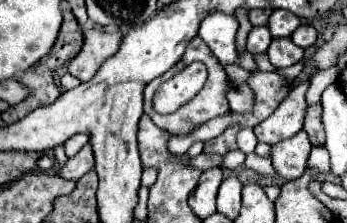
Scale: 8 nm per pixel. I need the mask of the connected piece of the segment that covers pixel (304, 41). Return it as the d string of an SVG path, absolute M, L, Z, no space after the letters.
M301 24L301 26L293 32L291 40L293 40L297 46L301 46L301 48L309 48L309 46L313 46L315 40L317 40L317 30L315 30L311 24Z

